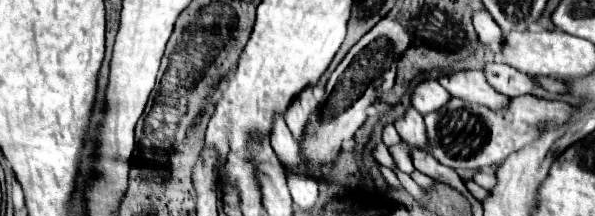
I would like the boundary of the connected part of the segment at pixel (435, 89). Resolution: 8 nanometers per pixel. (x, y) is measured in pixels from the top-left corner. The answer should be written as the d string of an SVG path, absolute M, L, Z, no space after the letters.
M422 80L412 90L412 104L418 108L420 114L442 108L446 100L448 100L448 92L436 80Z

